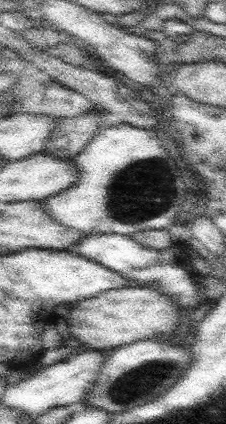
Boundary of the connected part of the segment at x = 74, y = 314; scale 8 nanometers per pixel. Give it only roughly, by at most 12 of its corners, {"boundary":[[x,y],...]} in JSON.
{"boundary":[[119,288],[69,306],[81,348],[109,352],[171,334],[177,302]]}

